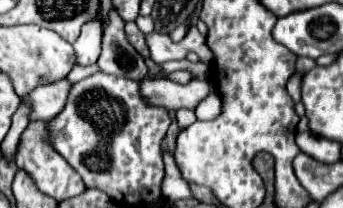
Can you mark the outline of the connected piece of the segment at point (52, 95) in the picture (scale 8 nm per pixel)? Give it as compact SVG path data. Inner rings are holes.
M66 80L36 86L36 90L28 92L28 96L22 98L22 100L28 100L30 108L32 108L28 114L28 120L36 122L36 120L54 118L64 108L68 90L70 90L70 82L66 82Z

